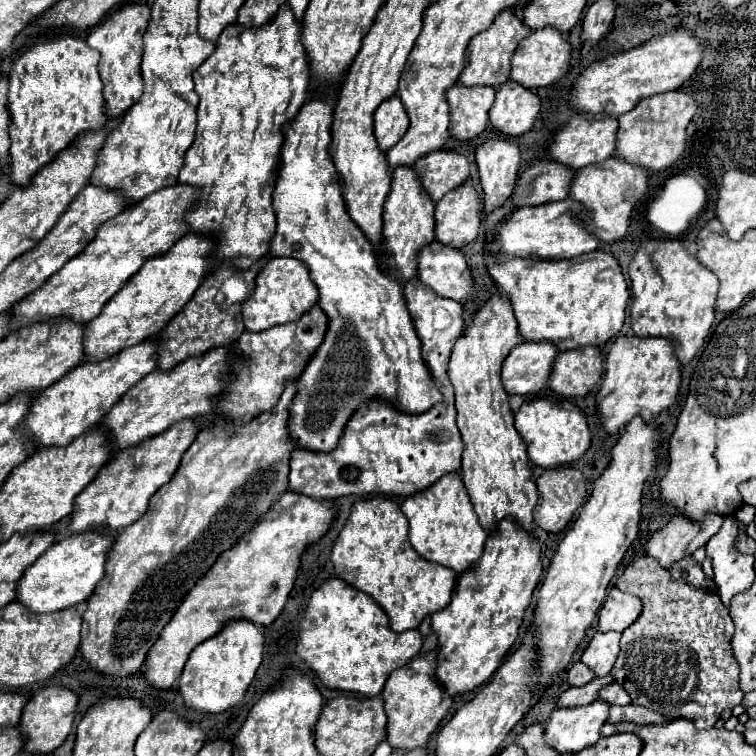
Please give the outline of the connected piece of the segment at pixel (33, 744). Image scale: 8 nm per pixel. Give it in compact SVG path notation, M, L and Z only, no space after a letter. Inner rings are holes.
M46 685L38 693L34 693L28 705L24 707L24 713L20 719L20 729L26 739L24 751L52 753L56 747L60 747L74 725L74 719L78 715L78 703L80 703L80 697L62 685Z

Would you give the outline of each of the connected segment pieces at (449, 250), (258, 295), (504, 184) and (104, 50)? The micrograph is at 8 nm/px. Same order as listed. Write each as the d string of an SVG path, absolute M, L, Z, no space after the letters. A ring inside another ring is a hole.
M430 243L418 253L418 279L440 297L466 301L476 291L476 281L460 251L444 243Z
M272 257L256 277L254 293L242 305L242 319L248 331L266 331L280 323L298 321L312 305L318 303L318 291L310 279L308 267L294 257Z
M506 137L488 139L476 149L476 163L484 189L484 209L490 213L502 207L514 191L520 169L520 149Z
M126 3L120 9L112 11L106 21L92 27L86 35L86 41L92 49L100 53L100 77L104 83L104 99L106 99L106 113L110 117L124 115L130 105L138 101L144 89L142 73L140 73L140 61L142 61L142 35L146 33L150 19L150 7L144 7L142 3Z

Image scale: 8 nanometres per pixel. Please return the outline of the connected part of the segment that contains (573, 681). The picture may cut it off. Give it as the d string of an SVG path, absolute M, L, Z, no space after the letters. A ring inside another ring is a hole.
M574 663L570 669L568 669L568 683L570 687L582 687L586 683L590 683L594 679L594 671L590 667L586 667L584 663Z

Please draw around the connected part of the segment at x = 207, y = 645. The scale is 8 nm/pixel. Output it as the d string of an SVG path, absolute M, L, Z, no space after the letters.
M232 619L226 623L214 637L196 645L190 653L190 659L178 679L184 703L204 713L222 713L228 707L238 705L262 661L262 649L264 637L258 625L252 621L248 623L248 619Z

